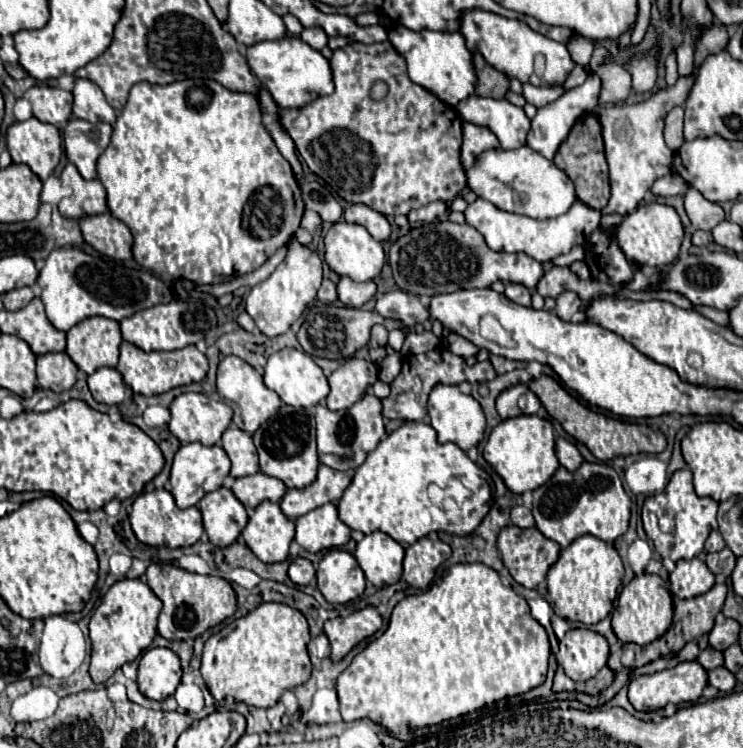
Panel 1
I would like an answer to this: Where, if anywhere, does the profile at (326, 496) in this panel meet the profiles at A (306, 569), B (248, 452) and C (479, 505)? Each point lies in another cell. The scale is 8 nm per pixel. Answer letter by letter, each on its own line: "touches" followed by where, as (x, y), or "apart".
A: apart
B: apart
C: touches (347, 486)

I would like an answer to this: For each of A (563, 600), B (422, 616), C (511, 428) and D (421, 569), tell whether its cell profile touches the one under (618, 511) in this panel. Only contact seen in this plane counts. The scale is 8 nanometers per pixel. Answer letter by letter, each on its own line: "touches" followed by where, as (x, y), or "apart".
A: touches (589, 534)
B: apart
C: touches (547, 480)
D: apart

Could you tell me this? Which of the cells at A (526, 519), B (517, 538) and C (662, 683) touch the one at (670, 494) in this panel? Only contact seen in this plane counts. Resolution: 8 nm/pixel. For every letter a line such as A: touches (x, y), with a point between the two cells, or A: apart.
A: apart
B: apart
C: apart

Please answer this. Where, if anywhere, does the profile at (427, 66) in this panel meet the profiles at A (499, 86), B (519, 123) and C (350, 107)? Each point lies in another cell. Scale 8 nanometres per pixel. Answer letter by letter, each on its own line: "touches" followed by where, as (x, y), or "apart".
A: touches (474, 72)
B: touches (465, 98)
C: touches (415, 82)

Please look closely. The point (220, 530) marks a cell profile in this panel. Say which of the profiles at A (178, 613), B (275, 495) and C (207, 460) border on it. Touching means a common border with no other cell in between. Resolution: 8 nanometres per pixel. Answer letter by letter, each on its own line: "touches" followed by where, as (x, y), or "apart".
A: apart
B: touches (239, 500)
C: touches (208, 492)

